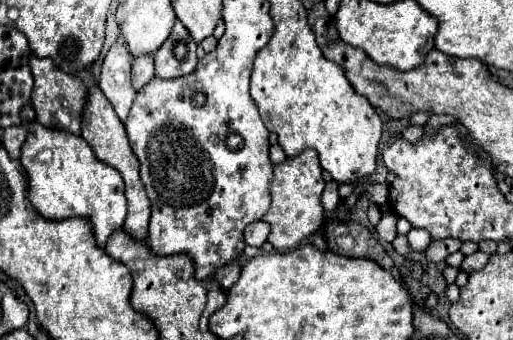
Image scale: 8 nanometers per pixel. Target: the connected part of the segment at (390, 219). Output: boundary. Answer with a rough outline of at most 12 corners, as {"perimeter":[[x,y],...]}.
{"perimeter":[[384,212],[376,232],[384,242],[396,236],[398,216]]}

